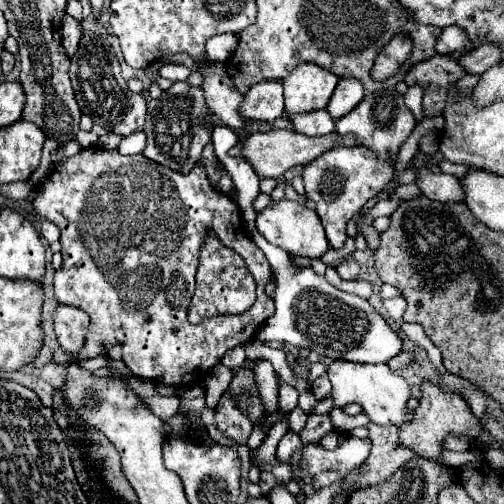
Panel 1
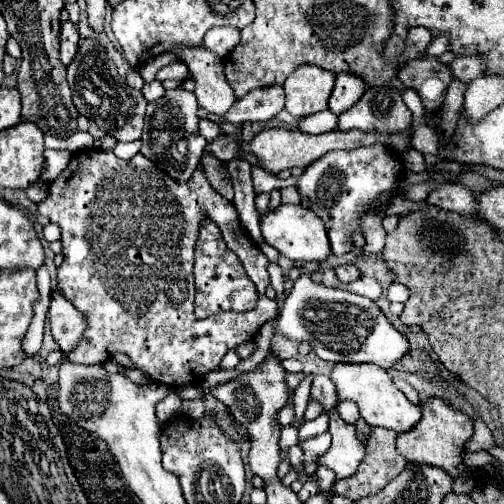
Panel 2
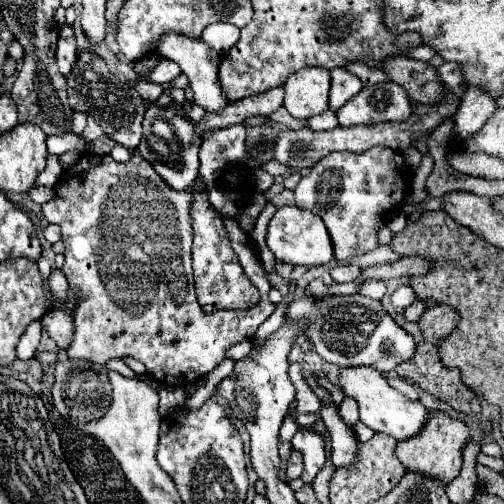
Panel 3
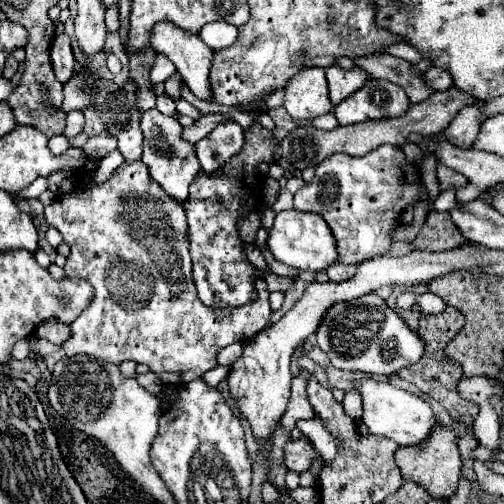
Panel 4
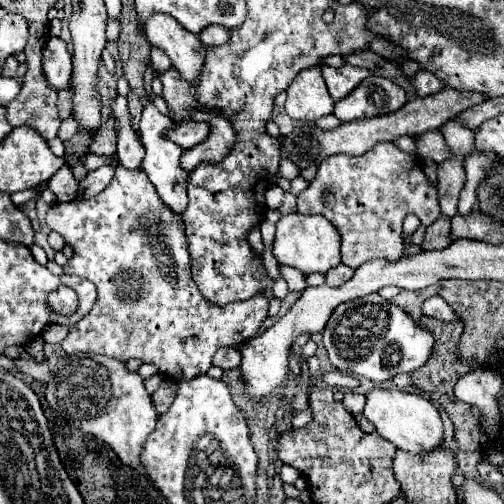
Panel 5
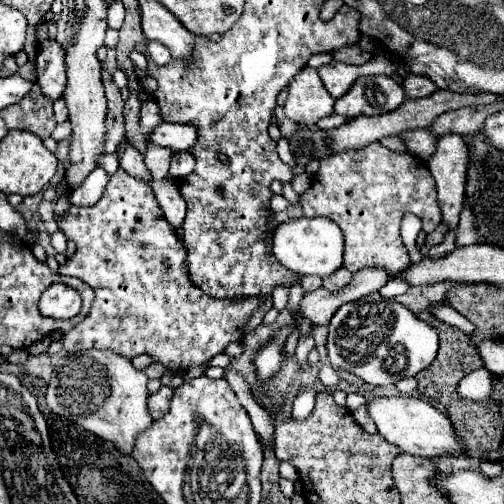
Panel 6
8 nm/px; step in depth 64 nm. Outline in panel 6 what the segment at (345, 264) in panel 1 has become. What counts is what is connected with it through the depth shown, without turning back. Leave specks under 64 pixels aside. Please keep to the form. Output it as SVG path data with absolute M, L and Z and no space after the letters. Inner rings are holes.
M340 268L340 270L336 270L332 276L328 276L328 278L324 278L324 288L328 290L328 292L338 292L338 290L342 290L344 286L348 286L350 284L350 280L352 280L352 272L348 272L348 268Z

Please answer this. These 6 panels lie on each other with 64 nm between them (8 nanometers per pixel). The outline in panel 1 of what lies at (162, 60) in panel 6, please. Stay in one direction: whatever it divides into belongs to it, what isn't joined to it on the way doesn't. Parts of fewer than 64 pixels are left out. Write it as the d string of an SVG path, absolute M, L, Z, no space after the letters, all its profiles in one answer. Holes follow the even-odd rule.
M166 64L158 70L160 78L170 78L170 80L186 80L190 76L190 68L178 66L178 64Z

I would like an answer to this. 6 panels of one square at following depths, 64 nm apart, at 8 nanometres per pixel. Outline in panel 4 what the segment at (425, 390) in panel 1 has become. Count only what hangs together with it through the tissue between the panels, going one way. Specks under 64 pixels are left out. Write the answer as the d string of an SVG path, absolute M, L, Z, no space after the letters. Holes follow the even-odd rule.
M442 426L432 432L432 436L420 444L420 448L398 448L396 450L396 466L400 468L400 474L404 480L420 484L432 498L448 500L456 494L458 478L460 478L460 452L458 452L458 432L444 430Z

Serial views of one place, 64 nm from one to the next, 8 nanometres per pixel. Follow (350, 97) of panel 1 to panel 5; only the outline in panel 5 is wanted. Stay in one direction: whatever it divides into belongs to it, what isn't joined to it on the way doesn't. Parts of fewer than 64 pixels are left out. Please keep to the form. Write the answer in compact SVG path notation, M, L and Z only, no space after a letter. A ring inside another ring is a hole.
M342 64L340 68L322 66L322 76L326 80L328 92L336 102L340 98L344 98L346 94L350 94L370 74L372 72L368 68L356 68L356 66L350 66L350 64Z

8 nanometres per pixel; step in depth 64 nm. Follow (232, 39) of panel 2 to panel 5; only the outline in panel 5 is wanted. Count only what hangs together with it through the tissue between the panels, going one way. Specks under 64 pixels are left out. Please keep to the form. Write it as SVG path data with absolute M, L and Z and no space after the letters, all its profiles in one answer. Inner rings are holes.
M206 28L202 34L200 34L200 40L206 44L206 46L220 46L224 44L224 40L228 40L228 30L226 28Z

